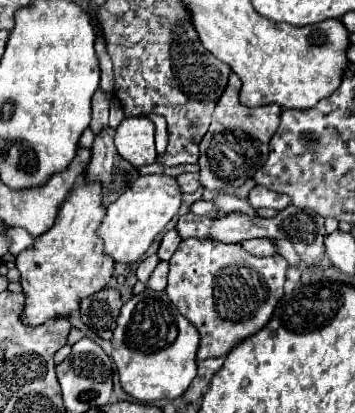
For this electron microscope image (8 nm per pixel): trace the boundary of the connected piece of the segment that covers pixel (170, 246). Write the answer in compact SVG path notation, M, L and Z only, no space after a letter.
M176 229L168 231L168 233L164 235L164 239L162 239L162 243L160 243L160 249L158 249L158 257L160 257L160 261L170 261L170 257L172 257L174 251L178 249L180 241L182 241L182 239L180 239L180 235L178 235Z

